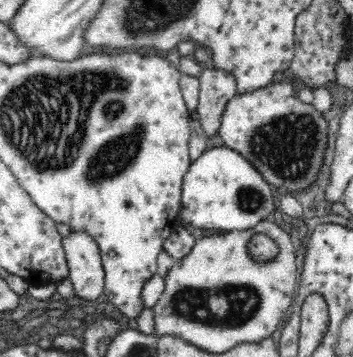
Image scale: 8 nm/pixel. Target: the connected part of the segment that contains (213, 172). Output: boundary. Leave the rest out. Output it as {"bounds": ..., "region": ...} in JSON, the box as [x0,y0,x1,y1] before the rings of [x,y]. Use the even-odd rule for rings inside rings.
{"bounds":[178,147,274,232],"region":[[[226,147],[205,150],[190,164],[182,178],[178,216],[181,226],[184,228],[192,226],[196,230],[226,230],[227,232],[248,230],[258,220],[264,220],[273,208],[274,197],[269,184],[262,180],[262,176],[254,166],[250,165],[250,162],[242,158],[236,151]]]}

